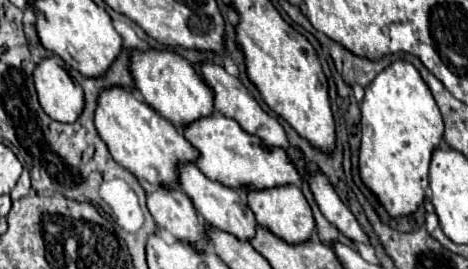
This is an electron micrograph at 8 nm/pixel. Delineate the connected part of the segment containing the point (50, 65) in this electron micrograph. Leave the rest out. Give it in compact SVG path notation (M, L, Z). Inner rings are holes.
M47 56L43 58L37 68L33 70L33 82L35 82L35 90L39 96L39 104L41 108L59 122L71 122L77 120L79 116L79 108L83 108L83 90L81 86L69 76L65 62L59 56Z

